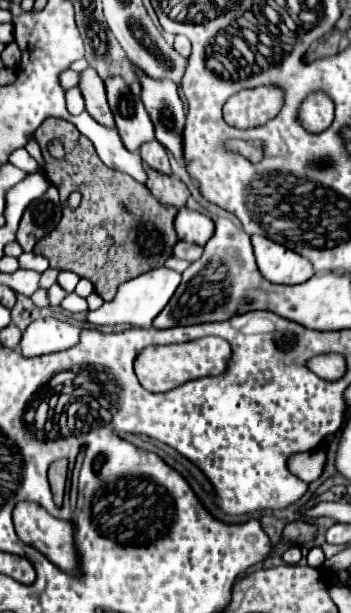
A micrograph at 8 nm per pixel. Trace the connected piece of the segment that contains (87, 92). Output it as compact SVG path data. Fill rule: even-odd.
M85 70L81 72L81 86L79 86L83 98L85 98L85 110L103 126L107 128L115 128L115 120L113 120L113 112L107 104L105 98L105 84L103 80L95 74L95 70Z

